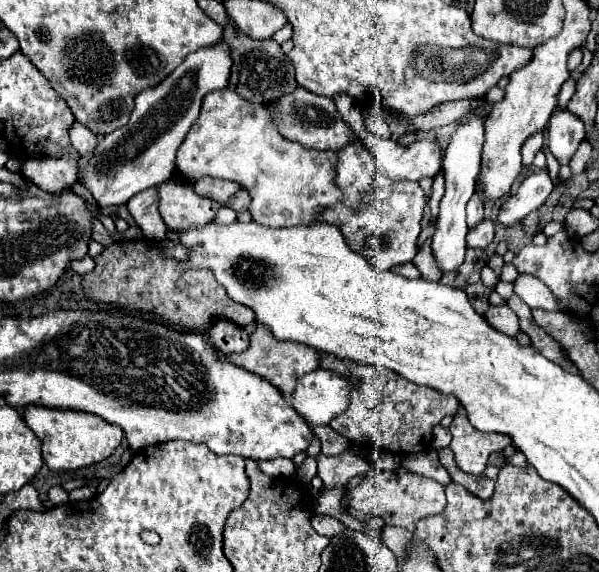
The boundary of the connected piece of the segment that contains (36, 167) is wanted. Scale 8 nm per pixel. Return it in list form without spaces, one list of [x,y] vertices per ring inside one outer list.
[[[68,148],[62,158],[30,158],[22,166],[22,174],[48,192],[62,192],[78,180],[76,174],[80,158],[82,156],[76,148]]]

